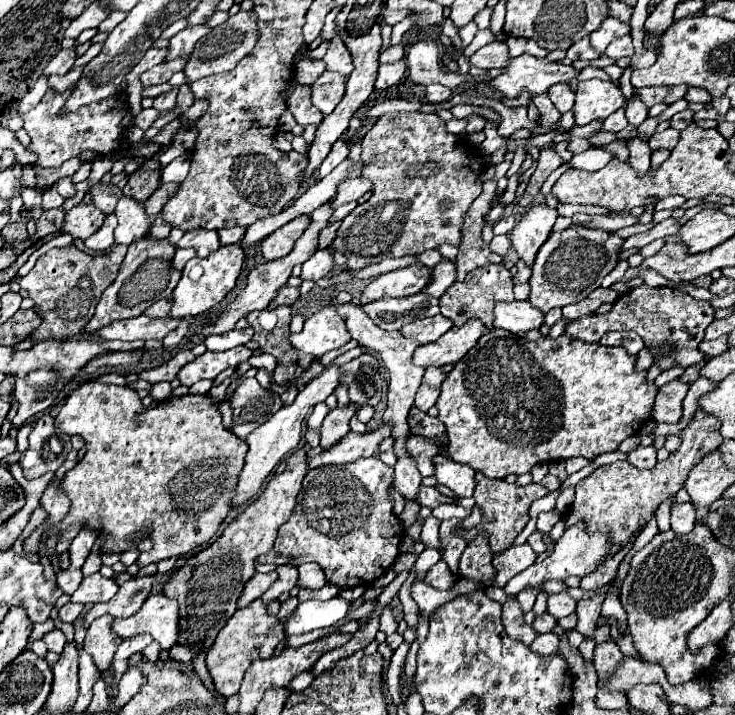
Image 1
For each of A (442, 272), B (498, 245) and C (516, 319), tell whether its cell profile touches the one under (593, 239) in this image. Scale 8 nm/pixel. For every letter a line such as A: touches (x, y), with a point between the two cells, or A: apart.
A: apart
B: apart
C: touches (536, 306)

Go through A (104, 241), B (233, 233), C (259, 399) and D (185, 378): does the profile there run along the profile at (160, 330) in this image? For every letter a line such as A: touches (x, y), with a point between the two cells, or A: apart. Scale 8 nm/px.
A: apart
B: apart
C: apart
D: apart

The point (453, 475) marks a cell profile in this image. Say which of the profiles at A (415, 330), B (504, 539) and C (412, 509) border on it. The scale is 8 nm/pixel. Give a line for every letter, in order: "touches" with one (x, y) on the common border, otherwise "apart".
A: apart
B: touches (474, 484)
C: apart

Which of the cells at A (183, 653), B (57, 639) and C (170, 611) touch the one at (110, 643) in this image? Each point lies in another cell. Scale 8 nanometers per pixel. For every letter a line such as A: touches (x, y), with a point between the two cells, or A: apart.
A: apart
B: apart
C: touches (115, 631)

